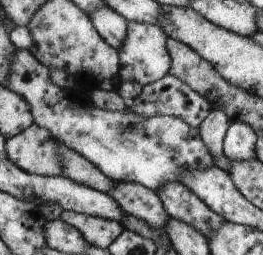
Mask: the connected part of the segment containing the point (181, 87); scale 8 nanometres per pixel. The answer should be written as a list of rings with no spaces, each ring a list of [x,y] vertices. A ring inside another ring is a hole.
[[[169,73],[160,81],[144,85],[142,94],[138,98],[130,100],[128,108],[124,112],[127,113],[132,110],[134,114],[146,116],[146,118],[158,115],[173,115],[177,118],[182,118],[189,126],[199,127],[206,120],[206,116],[210,114],[210,108],[212,106],[210,106],[210,102],[204,96],[200,96],[186,82],[182,82],[180,78],[176,78],[176,76],[172,76]]]

